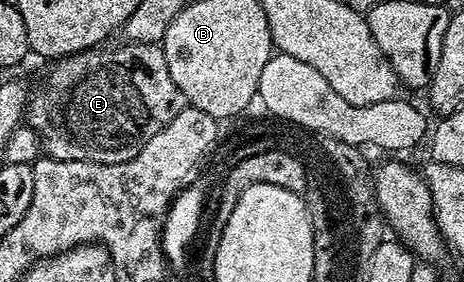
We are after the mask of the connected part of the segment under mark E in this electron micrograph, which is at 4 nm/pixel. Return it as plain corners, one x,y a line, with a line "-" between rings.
122,42
119,48
99,46
74,56
53,61
54,69
46,85
28,100
28,124
42,140
42,152
52,160
71,160
89,164
119,164
128,162
144,150
148,138
156,138
180,110
188,105
180,86
168,74
168,62
157,44

